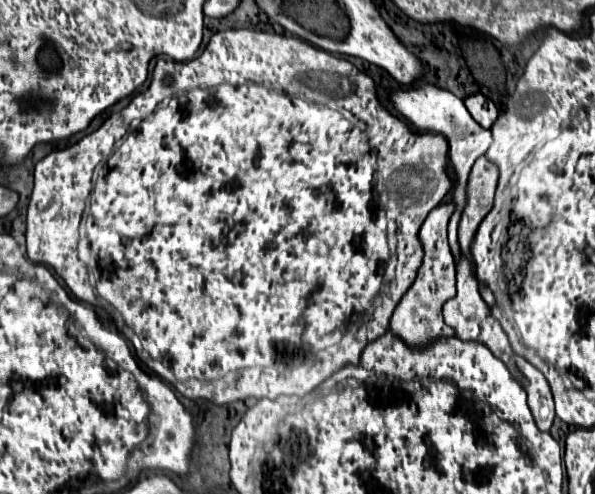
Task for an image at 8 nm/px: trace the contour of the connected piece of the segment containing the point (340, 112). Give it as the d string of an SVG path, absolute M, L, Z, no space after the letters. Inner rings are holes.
M229 29L229 31L221 31L221 33L217 33L217 35L215 35L215 37L211 37L211 41L209 41L209 45L207 45L207 47L205 47L205 51L203 51L203 53L201 53L201 55L199 55L199 57L195 57L195 59L191 59L191 61L183 61L183 63L179 63L179 61L173 61L173 59L169 59L169 57L161 57L161 59L159 59L159 61L157 61L157 65L155 65L155 69L153 69L153 75L151 75L151 83L149 83L149 87L147 87L147 89L145 89L145 91L143 91L143 93L138 93L138 94L136 94L136 95L135 95L135 96L134 96L134 97L133 97L133 98L132 98L132 100L131 100L131 101L130 101L130 103L129 103L129 104L128 104L128 106L126 106L126 107L125 107L125 109L122 109L122 110L121 110L121 111L119 111L119 112L116 112L116 113L113 113L113 114L112 114L112 115L111 115L111 117L109 117L109 119L107 119L107 120L106 120L106 121L105 121L105 122L104 122L104 123L103 123L103 125L101 125L101 127L99 127L99 129L97 129L97 131L93 131L93 133L89 133L89 135L85 135L85 137L83 137L83 139L79 139L79 141L77 141L77 143L73 143L73 145L69 145L69 147L65 147L65 149L59 149L59 151L53 151L53 153L49 153L49 155L47 155L47 157L45 157L45 159L41 159L41 161L39 161L39 163L37 163L37 165L35 165L35 187L33 187L33 193L31 193L31 201L29 201L29 209L27 209L27 257L29 257L29 259L31 259L31 261L33 261L33 263L41 263L41 265L49 265L49 267L53 267L53 269L55 269L55 273L57 273L57 275L59 275L59 277L61 277L61 279L63 279L63 281L65 281L65 283L67 283L67 287L69 287L69 289L71 289L71 293L73 293L73 295L75 295L75 297L77 297L77 299L79 299L79 301L85 301L85 303L89 303L89 305L95 305L95 307L103 307L103 309L107 309L107 313L109 313L109 307L111 307L111 309L117 309L117 311L119 311L119 315L121 315L121 319L123 319L123 321L125 321L125 325L127 325L127 327L129 327L129 329L131 329L131 331L133 331L133 333L135 333L135 335L137 335L137 337L139 337L139 339L141 339L141 345L145 345L145 353L149 353L149 357L145 357L145 361L143 361L143 363L145 363L145 365L147 365L147 367L149 367L149 369L151 369L151 371L153 371L153 373L155 373L155 375L157 375L157 377L161 377L161 379L163 379L163 381L167 381L167 383L169 383L169 385L173 385L173 387L175 387L175 389L177 389L177 391L179 391L179 393L181 393L181 395L183 395L183 397L187 397L187 399L207 399L207 401L211 401L211 403L215 403L215 405L229 405L229 403L235 403L235 401L245 401L245 399L251 399L251 397L253 397L253 399L276 399L276 400L274 400L274 401L279 401L279 399L280 399L280 397L279 397L279 395L297 395L297 397L303 397L303 395L307 395L307 393L311 393L311 391L313 391L313 389L315 389L315 387L317 387L317 385L319 385L319 383L323 383L323 381L325 381L325 379L327 379L327 377L331 377L331 375L333 375L333 373L335 373L335 371L339 371L339 369L343 369L343 367L345 367L345 365L357 365L357 363L359 363L359 357L361 357L361 353L363 353L363 349L365 349L365 347L367 347L367 345L369 345L369 343L371 343L371 341L375 341L375 339L377 339L377 337L381 337L381 335L385 335L385 333L387 333L387 331L389 331L389 319L391 319L391 315L393 315L393 309L395 309L395 307L397 307L397 303L399 303L399 299L401 299L401 297L399 297L399 295L401 295L401 293L405 293L405 291L407 291L407 289L409 289L409 287L411 287L411 283L413 283L413 281L415 281L415 275L417 275L417 269L419 269L419 265L421 265L421 261L423 261L423 249L421 249L421 243L419 243L419 237L417 237L417 233L419 233L419 227L421 227L421 223L423 223L423 221L425 221L425 217L427 217L427 215L429 215L429 211L431 211L431 209L435 209L435 207L437 207L437 205L439 205L439 203L441 203L441 201L443 201L443 197L445 197L445 195L447 195L447 193L449 193L449 191L451 191L451 187L453 187L453 181L451 181L451 177L449 177L449 175L447 175L447 141L445 141L445 137L441 137L441 135L439 135L439 133L417 133L417 131L413 131L413 153L409 153L409 129L411 129L411 127L409 127L409 125L407 125L407 123L405 123L405 121L401 121L401 119L399 119L399 117L395 117L395 115L393 115L393 113L391 113L391 111L389 111L389 109L385 109L385 107L381 107L381 105L379 105L379 103L377 103L377 87L375 87L375 81L373 81L373 79L371 79L371 77L369 77L369 75L365 75L365 73L361 73L361 71L359 71L359 69L357 69L357 67L355 67L355 65L353 65L353 63L349 63L349 61L347 61L347 59L341 59L341 57L335 57L335 55L331 55L331 53L327 53L327 51L323 51L323 49L319 49L319 47L313 47L313 45L311 45L311 43L307 43L307 41L303 41L303 39L299 39L299 37L293 37L293 35L275 35L275 33L265 33L265 31L249 31L249 29ZM317 81L347 81L347 83L349 83L349 85L347 85L347 89L345 89L345 95L343 95L343 99L337 99L337 97L327 97L327 95L323 95L323 93L321 93L321 89L317 89ZM165 89L185 89L185 93L165 93ZM133 120L141 120L141 123L139 123L139 127L138 127L138 128L137 128L137 127L133 127L133 124L132 124L132 122L133 122ZM124 137L125 137L125 139L124 139L124 141L122 141L122 143L120 143L120 146L119 146L119 149L117 149L117 150L115 150L115 149L114 149L114 148L115 148L115 144L116 144L116 143L117 143L117 142L119 142L119 141L120 141L120 140L121 140L121 139L122 139L122 138L124 138ZM411 183L413 183L413 193L419 193L419 195L421 195L421 193L423 193L423 195L427 195L427 199L425 199L425 197L423 197L423 199L419 199L419 197L415 197L415 195L411 195L411 197L409 197L409 193L407 193L407 187L411 187ZM375 185L377 185L377 187L381 187L381 201L383 201L383 205L385 205L385 207L387 207L387 209L385 209L385 211L383 211L383 209L381 209L381 205L379 205L379 201L377 201L377 199L375 199ZM397 191L399 191L399 193L401 193L401 195L399 195L399 209L401 209L401 205L405 205L405 201L409 201L409 203L411 203L411 205L409 205L409 207L407 207L407 211L409 211L409 215L407 215L407 219L403 219L403 215L401 215L401 213L397 213L397 207L395 207L395 201L397 201ZM89 193L90 193L90 197L91 197L91 214L90 214L90 209L89 209L89 215L83 215L83 219L84 219L84 220L85 220L85 221L84 221L84 222L85 222L85 225L86 225L86 231L87 231L87 237L89 237L89 238L88 238L88 239L89 239L89 243L90 243L90 253L91 253L91 259L90 259L90 261L89 261L89 262L88 262L88 273L89 273L89 275L90 275L90 280L91 280L91 283L94 283L94 285L92 285L92 286L93 286L93 287L94 287L94 288L93 288L93 287L91 287L91 283L90 283L90 281L89 281L89 277L87 277L87 267L85 267L85 265L83 265L83 263L81 263L81 261L79 261L79 257L77 257L77 229L79 229L79 221L81 221L81 213L83 213L83 207L85 207L85 204L86 204L86 201L87 201L87 200L88 200L88 198L87 198L87 197L89 197ZM411 207L415 207L415 209L417 209L417 213L413 213L413 211L411 211ZM369 209L377 209L377 233L385 233L385 249L389 249L389 251L391 251L391 250L390 250L390 248L389 248L389 246L388 246L388 232L387 232L387 217L385 217L385 213L389 213L389 221L393 221L393 223L395 223L395 225L399 225L399 227L401 227L401 229L399 229L399 235L397 235L397 246L396 246L396 254L392 254L392 252L391 252L391 259L389 259L389 261L385 261L385 257L377 257L377 253L373 253L373 241L369 241L369 237L365 237L365 229L369 229L369 221L373 221L373 213L369 213ZM95 266L97 266L97 267L98 267L98 268L99 268L99 270L100 270L100 276L99 276L99 278L98 278L98 279L97 279L97 280L96 280L96 279L95 279L95 277L94 277L94 268L95 268Z

